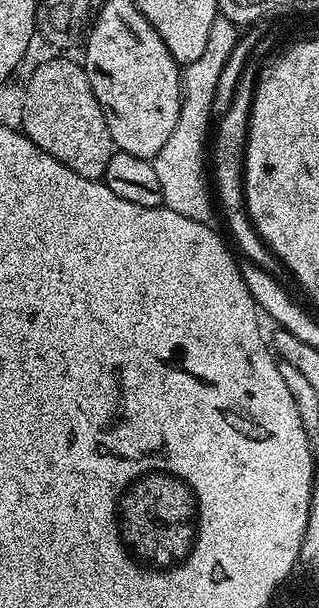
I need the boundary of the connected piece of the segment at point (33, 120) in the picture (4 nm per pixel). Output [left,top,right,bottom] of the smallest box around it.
[20,56,113,180]

